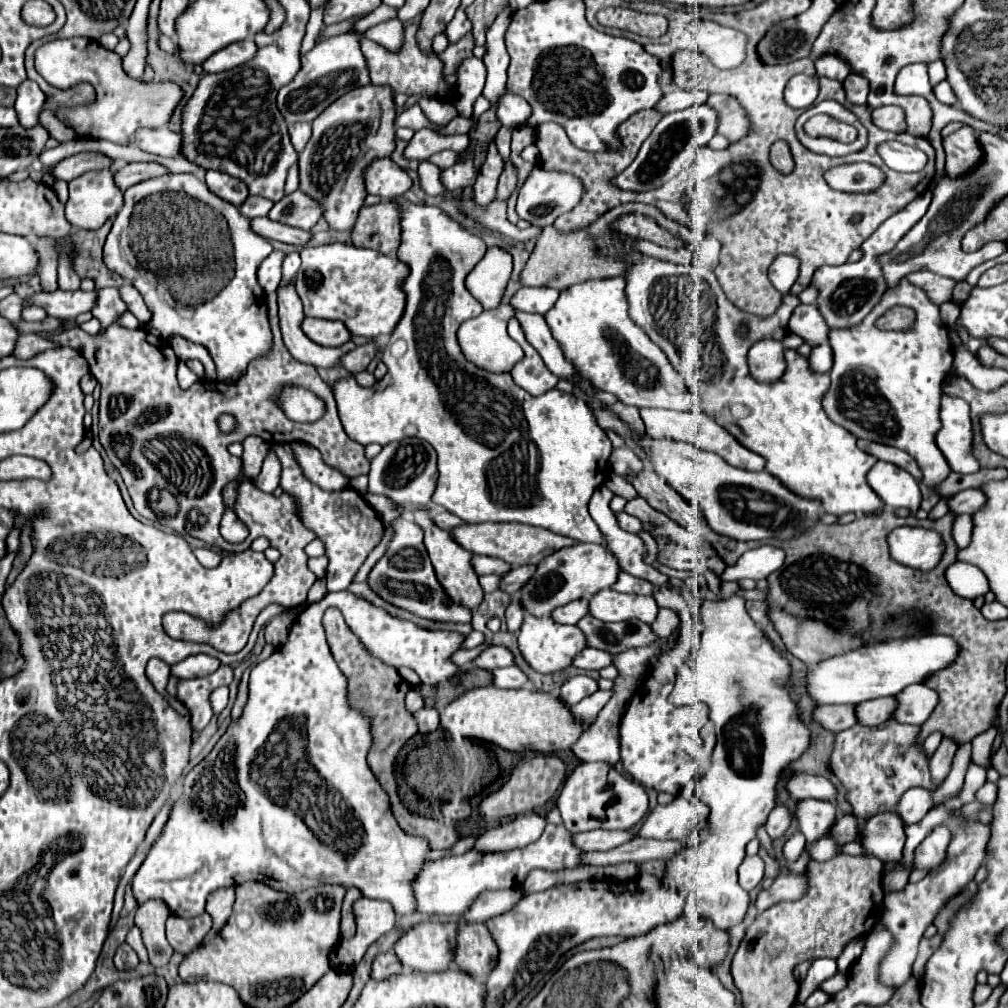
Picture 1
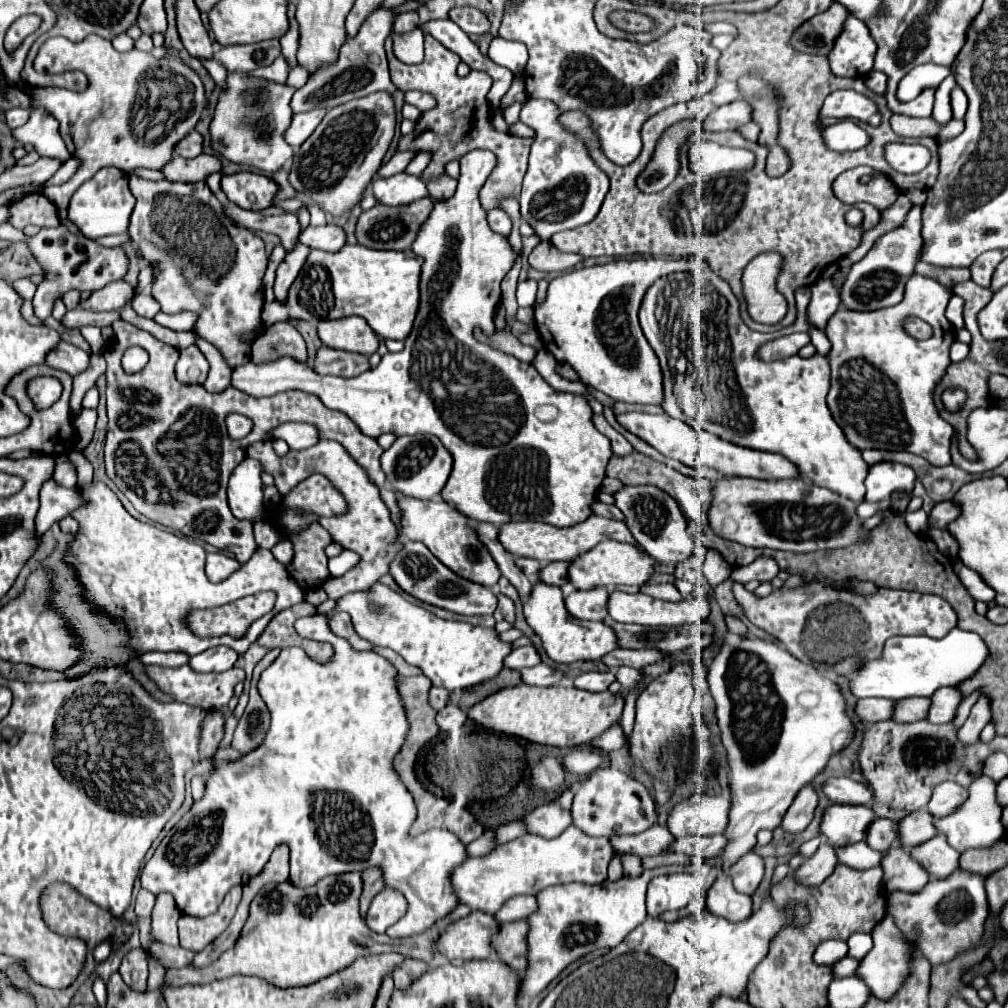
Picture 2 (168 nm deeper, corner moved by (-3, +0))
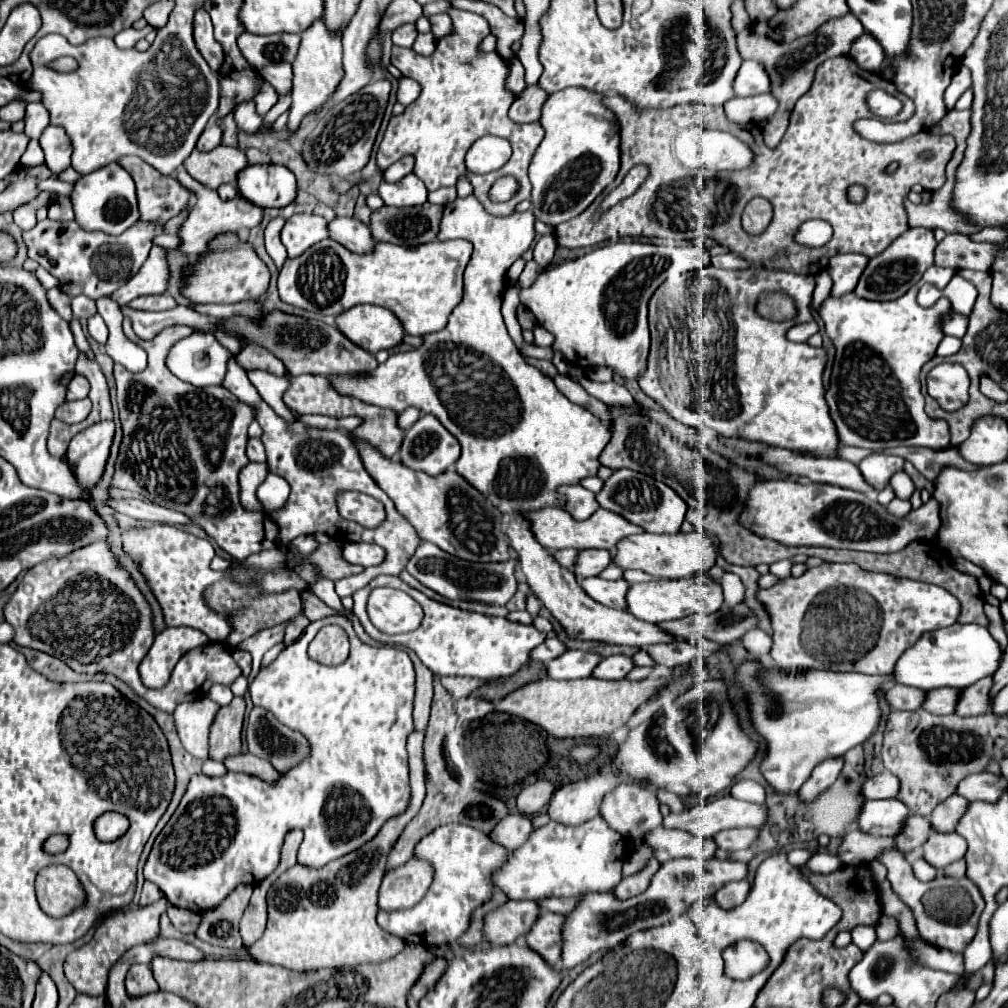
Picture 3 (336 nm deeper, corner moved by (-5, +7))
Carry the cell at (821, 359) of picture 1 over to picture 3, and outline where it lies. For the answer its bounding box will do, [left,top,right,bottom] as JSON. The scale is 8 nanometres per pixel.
[812,273,830,313]

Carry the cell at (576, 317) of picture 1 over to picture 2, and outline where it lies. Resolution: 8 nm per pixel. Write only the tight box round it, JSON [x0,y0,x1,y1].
[532,258,676,404]

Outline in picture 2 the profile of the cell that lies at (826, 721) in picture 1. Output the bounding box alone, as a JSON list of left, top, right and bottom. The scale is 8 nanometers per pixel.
[856,698,896,722]

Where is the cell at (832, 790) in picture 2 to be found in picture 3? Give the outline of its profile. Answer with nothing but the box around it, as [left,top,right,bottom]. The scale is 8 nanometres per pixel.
[862,771,900,799]

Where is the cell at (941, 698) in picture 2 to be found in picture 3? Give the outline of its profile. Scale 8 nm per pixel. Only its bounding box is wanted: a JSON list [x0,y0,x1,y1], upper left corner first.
[956,677,992,717]

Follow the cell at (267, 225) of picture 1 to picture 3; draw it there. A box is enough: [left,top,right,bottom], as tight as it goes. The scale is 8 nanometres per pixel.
[328,217,374,253]

